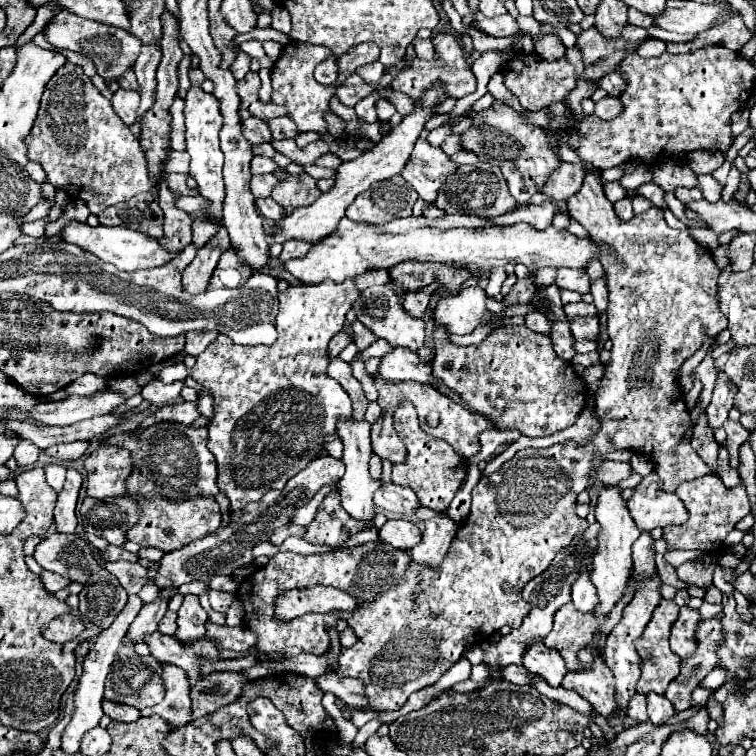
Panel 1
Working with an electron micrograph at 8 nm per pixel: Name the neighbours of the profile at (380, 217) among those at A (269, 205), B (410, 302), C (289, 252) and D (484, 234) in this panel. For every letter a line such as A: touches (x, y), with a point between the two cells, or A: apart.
A: apart
B: apart
C: apart
D: touches (360, 221)

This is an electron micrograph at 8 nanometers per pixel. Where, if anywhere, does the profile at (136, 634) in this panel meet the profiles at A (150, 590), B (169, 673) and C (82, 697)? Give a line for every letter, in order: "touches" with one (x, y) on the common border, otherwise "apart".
A: touches (155, 598)
B: apart
C: touches (133, 620)

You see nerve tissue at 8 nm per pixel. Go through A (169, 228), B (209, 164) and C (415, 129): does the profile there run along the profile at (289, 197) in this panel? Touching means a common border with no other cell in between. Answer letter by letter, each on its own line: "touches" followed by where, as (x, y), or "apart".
A: apart
B: apart
C: touches (304, 205)

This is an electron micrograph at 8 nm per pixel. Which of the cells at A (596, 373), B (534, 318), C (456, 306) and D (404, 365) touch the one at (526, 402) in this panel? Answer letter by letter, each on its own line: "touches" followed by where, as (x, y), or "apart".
A: touches (584, 380)
B: touches (534, 331)
C: touches (443, 328)
D: touches (432, 371)

